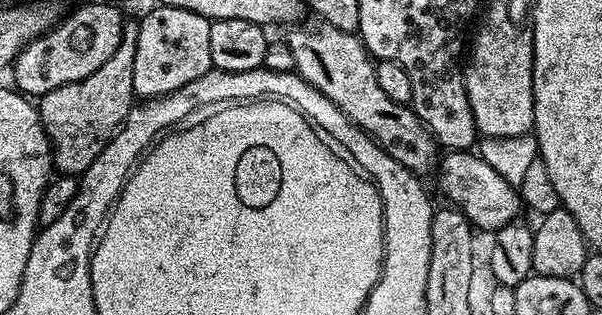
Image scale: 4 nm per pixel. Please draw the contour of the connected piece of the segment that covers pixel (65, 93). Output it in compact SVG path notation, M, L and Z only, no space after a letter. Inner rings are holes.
M135 24L124 25L123 39L117 52L113 52L113 56L109 56L109 60L105 60L105 64L101 64L101 68L97 68L97 72L85 76L80 82L70 82L61 88L53 88L48 94L44 94L38 99L39 121L42 123L43 133L50 143L50 160L60 175L82 176L89 168L89 164L93 164L93 160L97 160L97 156L101 156L101 152L109 144L115 131L123 125L127 113L136 105L135 45L139 29L140 27Z

